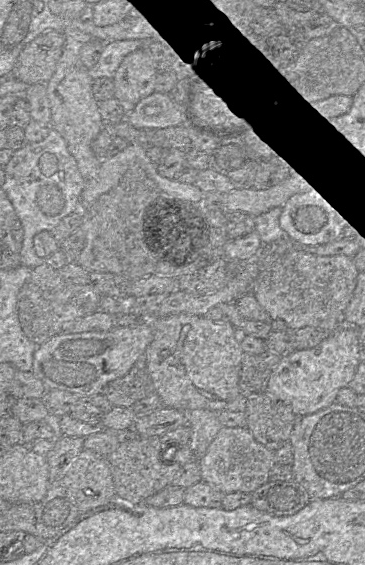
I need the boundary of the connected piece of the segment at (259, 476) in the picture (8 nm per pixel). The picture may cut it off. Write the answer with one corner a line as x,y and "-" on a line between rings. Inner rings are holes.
222,427
198,463
201,469
201,481
223,494
252,493
270,480
270,472
277,464
275,452
259,443
246,427

